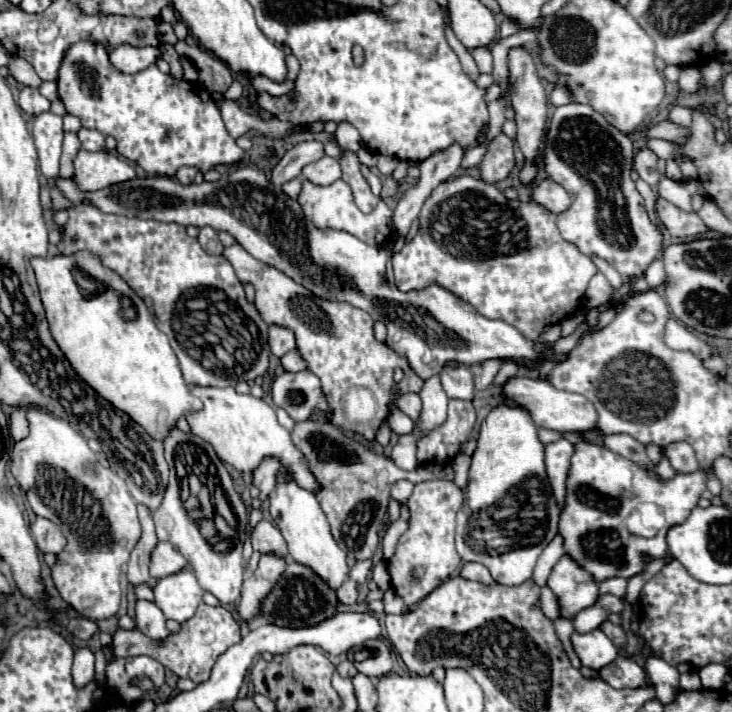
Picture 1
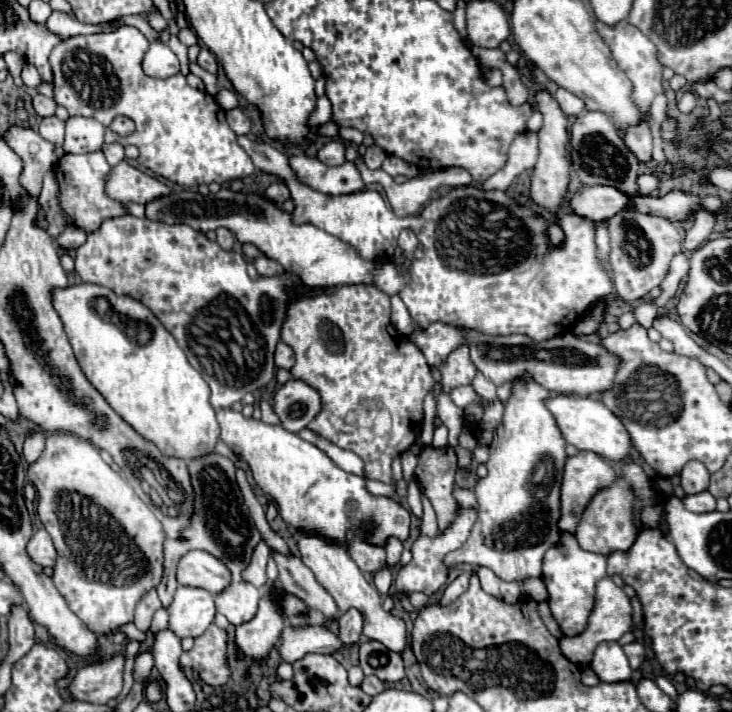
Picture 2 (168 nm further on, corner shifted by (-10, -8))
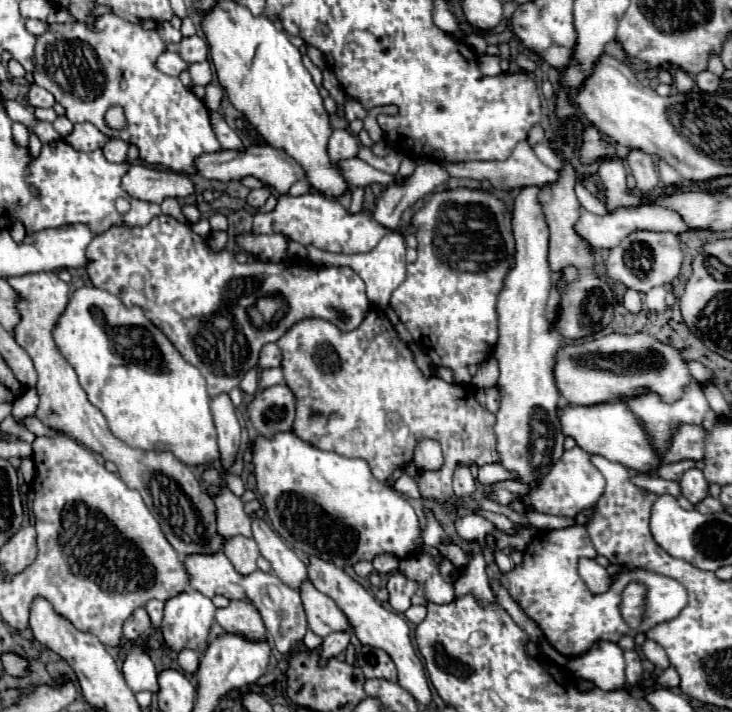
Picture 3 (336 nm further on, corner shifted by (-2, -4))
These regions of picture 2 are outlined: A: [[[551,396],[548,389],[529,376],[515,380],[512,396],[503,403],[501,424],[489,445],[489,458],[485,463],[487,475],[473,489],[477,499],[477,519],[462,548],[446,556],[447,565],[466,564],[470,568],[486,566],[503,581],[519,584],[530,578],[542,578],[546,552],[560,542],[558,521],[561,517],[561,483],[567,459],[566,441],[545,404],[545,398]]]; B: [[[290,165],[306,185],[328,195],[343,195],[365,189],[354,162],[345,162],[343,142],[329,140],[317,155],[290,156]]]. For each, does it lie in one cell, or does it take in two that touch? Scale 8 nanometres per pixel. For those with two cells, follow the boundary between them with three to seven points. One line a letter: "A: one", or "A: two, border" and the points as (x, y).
A: one
B: two, border (315, 155), (324, 164), (336, 165), (345, 162)

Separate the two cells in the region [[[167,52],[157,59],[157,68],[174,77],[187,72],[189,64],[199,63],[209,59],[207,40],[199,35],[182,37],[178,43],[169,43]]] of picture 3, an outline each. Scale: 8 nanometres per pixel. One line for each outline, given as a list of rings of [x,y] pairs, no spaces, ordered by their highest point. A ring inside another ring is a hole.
[[[202,36],[182,37],[180,42],[169,44],[167,52],[177,53],[186,63],[199,63],[209,59],[209,46]]]
[[[164,52],[163,56],[157,59],[156,65],[162,73],[174,77],[179,77],[181,73],[187,72],[189,68],[189,63],[183,61],[177,53],[173,52]]]

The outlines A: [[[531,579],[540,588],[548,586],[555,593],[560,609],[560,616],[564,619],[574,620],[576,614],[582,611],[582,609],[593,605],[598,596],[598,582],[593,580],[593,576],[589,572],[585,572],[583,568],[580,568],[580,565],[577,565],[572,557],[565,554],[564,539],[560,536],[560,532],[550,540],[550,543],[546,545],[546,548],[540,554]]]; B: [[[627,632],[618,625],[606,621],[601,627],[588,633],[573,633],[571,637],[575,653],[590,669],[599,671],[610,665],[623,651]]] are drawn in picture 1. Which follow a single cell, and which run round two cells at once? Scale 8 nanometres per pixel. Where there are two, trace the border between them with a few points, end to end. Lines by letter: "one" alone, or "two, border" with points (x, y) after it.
A: two, border (565, 554), (551, 568), (546, 579), (547, 585)
B: two, border (599, 627), (609, 640), (620, 652)

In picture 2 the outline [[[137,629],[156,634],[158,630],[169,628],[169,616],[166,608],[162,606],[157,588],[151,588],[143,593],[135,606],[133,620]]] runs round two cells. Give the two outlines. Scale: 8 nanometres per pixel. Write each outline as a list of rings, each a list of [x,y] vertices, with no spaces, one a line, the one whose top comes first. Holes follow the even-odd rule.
[[[151,588],[143,593],[135,606],[134,624],[140,631],[150,633],[150,626],[154,612],[160,609],[162,602],[159,599],[157,588]]]
[[[163,606],[154,612],[150,626],[150,635],[156,634],[158,630],[165,628],[169,628],[169,616],[166,608]]]

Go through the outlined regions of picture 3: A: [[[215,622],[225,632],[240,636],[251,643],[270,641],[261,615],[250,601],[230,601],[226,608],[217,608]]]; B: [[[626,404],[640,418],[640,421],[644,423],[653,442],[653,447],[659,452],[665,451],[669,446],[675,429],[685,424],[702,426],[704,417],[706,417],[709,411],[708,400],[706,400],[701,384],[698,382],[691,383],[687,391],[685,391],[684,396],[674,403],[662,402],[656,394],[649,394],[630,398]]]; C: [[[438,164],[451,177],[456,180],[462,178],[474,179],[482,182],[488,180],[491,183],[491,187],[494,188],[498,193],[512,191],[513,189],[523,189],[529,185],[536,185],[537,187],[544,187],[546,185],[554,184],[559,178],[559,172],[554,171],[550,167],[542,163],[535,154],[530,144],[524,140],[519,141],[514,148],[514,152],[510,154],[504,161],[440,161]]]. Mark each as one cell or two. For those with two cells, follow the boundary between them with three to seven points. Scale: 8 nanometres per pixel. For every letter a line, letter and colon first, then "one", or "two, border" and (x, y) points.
A: one
B: one
C: one

